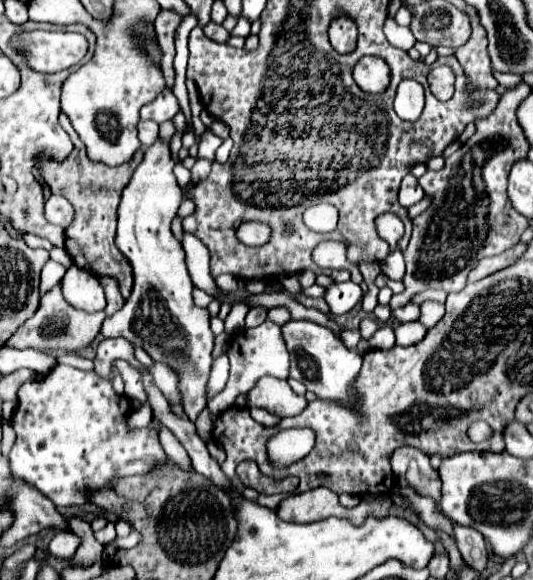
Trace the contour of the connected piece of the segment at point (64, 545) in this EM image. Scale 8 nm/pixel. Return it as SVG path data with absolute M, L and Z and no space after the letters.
M58 531L56 537L52 537L48 549L50 553L68 553L68 557L72 557L76 553L80 545L80 537L72 531Z

